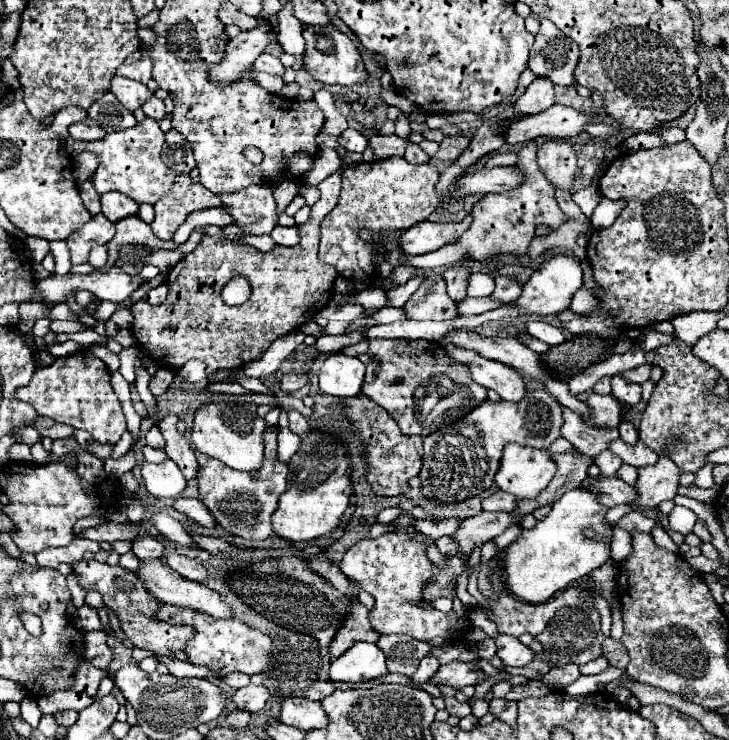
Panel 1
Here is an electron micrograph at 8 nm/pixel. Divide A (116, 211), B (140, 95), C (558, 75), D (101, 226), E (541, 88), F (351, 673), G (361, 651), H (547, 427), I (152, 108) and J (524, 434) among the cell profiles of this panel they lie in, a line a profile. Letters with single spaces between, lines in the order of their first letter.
A
B
C
D
E
F G
H J
I

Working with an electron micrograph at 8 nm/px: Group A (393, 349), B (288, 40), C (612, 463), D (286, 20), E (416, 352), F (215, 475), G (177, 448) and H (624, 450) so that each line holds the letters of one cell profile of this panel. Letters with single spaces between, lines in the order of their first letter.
A E
B D
C
F
G
H

